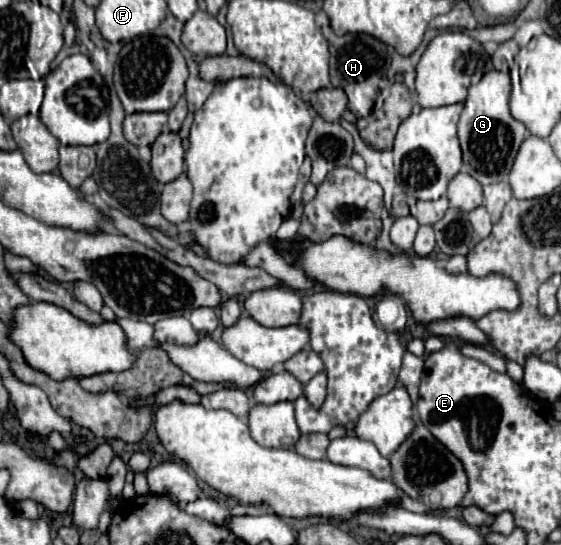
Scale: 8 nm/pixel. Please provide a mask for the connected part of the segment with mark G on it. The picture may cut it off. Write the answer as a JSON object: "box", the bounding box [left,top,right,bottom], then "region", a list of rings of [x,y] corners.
{"box":[458,69,526,185],"region":[[[492,69],[480,79],[480,83],[468,89],[468,97],[464,101],[464,111],[458,121],[458,139],[464,155],[462,171],[472,175],[480,185],[508,179],[508,171],[512,169],[516,151],[526,137],[526,127],[510,115],[510,91],[510,75]]]}

